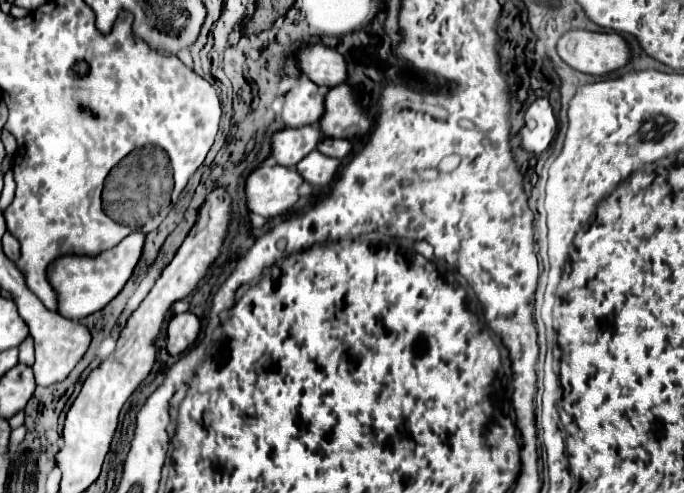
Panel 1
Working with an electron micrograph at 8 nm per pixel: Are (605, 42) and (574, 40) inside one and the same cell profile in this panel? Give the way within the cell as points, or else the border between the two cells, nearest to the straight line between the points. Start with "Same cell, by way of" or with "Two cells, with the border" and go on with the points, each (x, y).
Same cell, by way of (588, 41)

